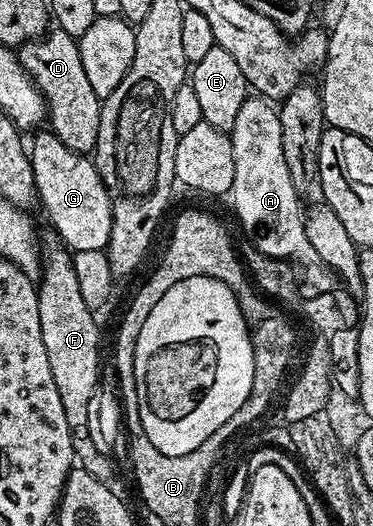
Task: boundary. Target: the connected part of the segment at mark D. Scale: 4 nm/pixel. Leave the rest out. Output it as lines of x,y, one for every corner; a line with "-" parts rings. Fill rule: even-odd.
53,27
43,35
21,44
18,48
18,55
21,66
26,70
28,77
35,82
41,98
44,99
46,120
47,123
52,123
49,124
50,131
66,146
70,146
70,150
85,154
91,153
98,142
98,122
100,121
102,98
98,94
94,94
90,81
86,78
86,69
82,66
82,54
77,37
66,34
58,27

